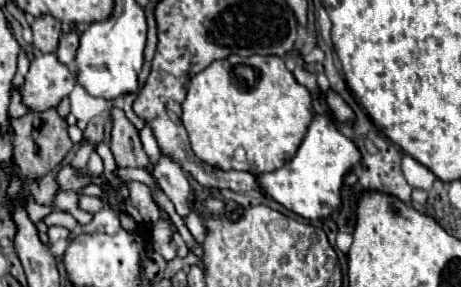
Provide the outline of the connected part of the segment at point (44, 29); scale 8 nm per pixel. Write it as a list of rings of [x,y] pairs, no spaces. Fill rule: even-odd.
[[[38,16],[34,22],[32,22],[32,32],[34,32],[34,46],[40,50],[40,52],[54,52],[56,46],[58,46],[58,40],[60,40],[60,22],[54,18],[54,16]]]

